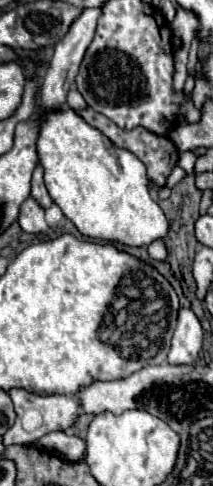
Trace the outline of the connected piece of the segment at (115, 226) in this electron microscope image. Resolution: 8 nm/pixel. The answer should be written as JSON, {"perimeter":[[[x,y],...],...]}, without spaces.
{"perimeter":[[[74,110],[50,112],[44,116],[44,124],[38,140],[38,156],[44,166],[44,182],[54,200],[60,206],[64,216],[78,228],[78,232],[90,240],[116,242],[124,246],[148,246],[156,240],[164,240],[168,232],[168,220],[160,210],[158,202],[150,196],[146,166],[124,148],[114,148],[102,132],[86,124]]]}

